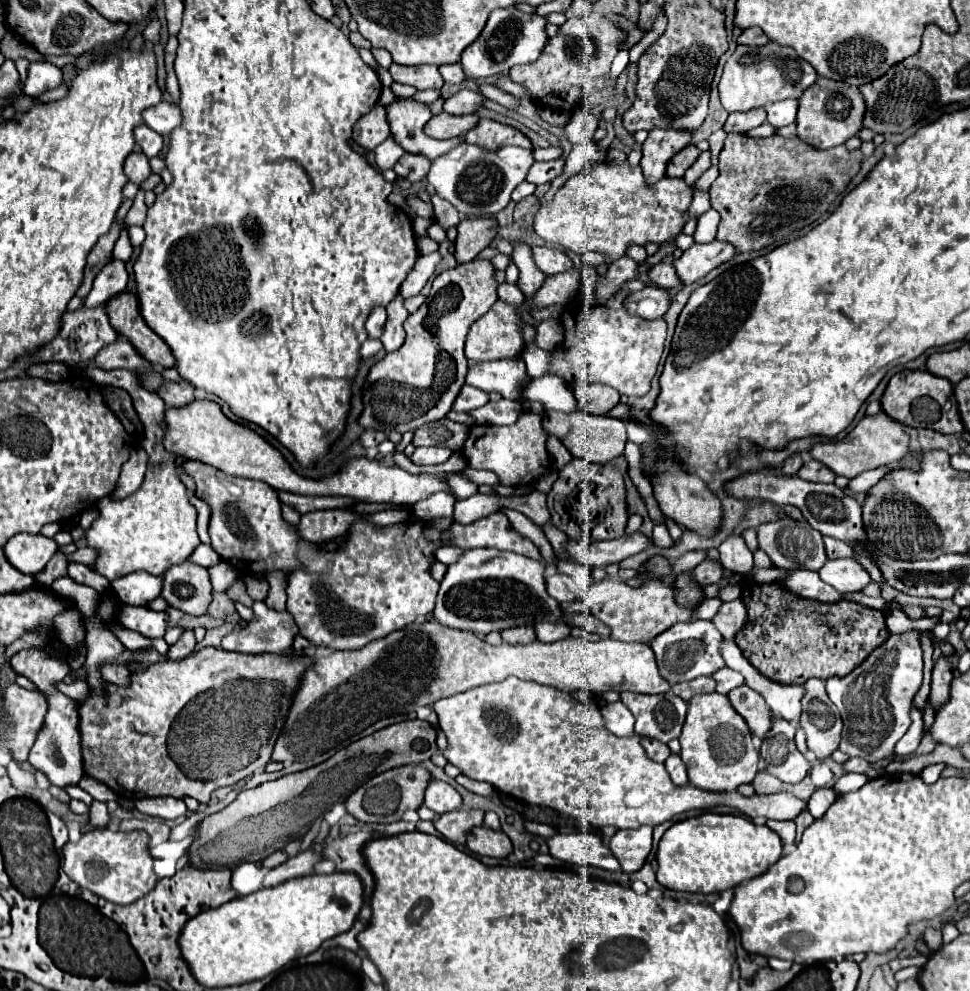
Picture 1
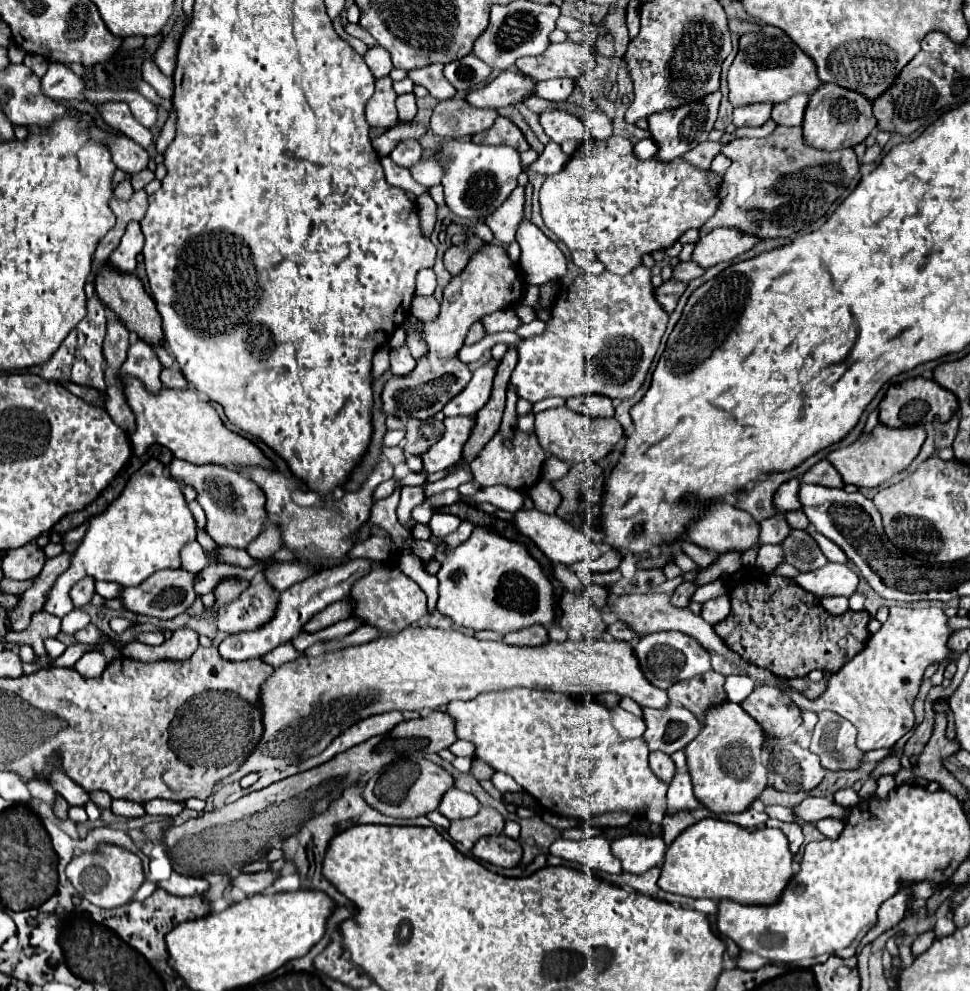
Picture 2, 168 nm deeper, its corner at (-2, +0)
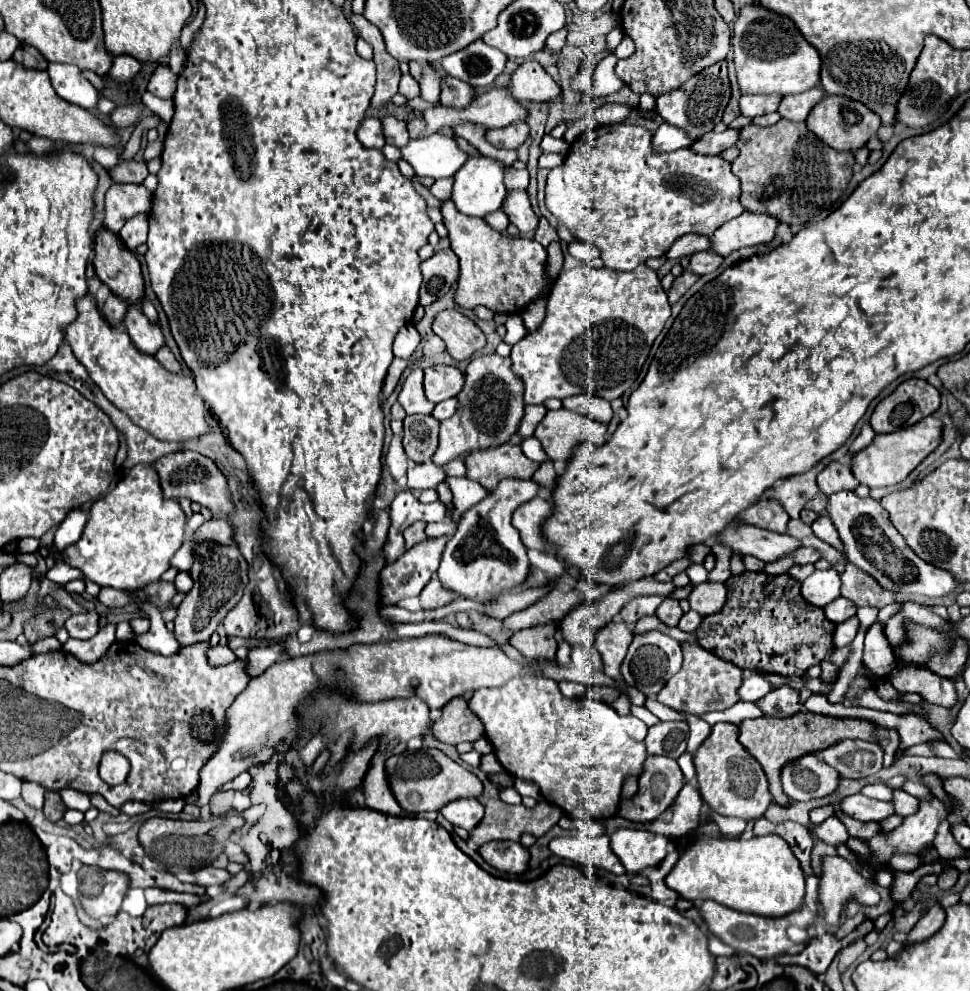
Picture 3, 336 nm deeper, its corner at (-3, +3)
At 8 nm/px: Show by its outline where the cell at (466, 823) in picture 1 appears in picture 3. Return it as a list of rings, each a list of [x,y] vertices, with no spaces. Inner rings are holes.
[[[490,798],[486,802],[486,814],[484,814],[484,820],[470,832],[470,842],[476,844],[476,846],[482,846],[486,842],[492,842],[492,840],[514,840],[518,842],[522,834],[532,834],[536,838],[544,836],[558,820],[562,818],[562,810],[558,806],[552,806],[548,800],[540,798],[538,804],[534,808],[526,808],[524,804],[506,804],[498,798]]]

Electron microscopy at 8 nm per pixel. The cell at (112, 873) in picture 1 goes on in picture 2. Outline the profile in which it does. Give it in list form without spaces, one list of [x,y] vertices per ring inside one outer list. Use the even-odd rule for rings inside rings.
[[[99,845],[91,853],[73,857],[71,863],[67,865],[65,873],[83,899],[87,899],[93,905],[103,907],[103,909],[115,909],[115,907],[129,903],[135,897],[141,883],[145,881],[145,871],[143,871],[141,859],[135,853],[131,853],[129,849],[117,847],[117,845]]]

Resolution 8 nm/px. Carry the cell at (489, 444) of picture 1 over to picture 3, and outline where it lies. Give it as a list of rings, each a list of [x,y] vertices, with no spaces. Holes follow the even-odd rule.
[[[502,444],[498,448],[488,448],[472,452],[464,460],[466,478],[480,482],[486,490],[494,490],[502,478],[532,478],[538,470],[538,462],[524,456],[518,444]]]

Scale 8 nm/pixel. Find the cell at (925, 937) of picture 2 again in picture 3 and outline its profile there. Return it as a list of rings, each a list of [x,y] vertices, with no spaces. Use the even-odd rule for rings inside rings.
[[[932,906],[918,922],[916,926],[910,930],[908,934],[908,944],[916,944],[916,942],[922,942],[926,938],[930,938],[932,934],[936,934],[942,924],[946,920],[946,912],[942,906]]]

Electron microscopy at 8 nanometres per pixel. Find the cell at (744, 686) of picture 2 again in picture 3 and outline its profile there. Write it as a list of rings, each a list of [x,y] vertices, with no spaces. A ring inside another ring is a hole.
[[[750,672],[744,680],[744,684],[740,686],[740,700],[750,700],[750,702],[758,702],[760,698],[764,698],[770,690],[774,690],[774,686],[768,682],[768,678],[764,674],[758,672]]]

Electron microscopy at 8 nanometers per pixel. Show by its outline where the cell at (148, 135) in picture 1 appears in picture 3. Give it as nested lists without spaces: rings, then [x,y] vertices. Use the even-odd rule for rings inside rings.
[[[48,64],[48,74],[56,94],[66,102],[72,102],[80,108],[94,108],[98,102],[96,88],[82,76],[78,66],[70,64]]]

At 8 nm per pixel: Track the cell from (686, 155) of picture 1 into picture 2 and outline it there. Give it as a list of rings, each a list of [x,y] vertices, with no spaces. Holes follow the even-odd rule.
[[[705,141],[705,143],[697,145],[695,149],[687,151],[687,153],[683,155],[683,159],[689,161],[691,165],[699,167],[699,169],[709,169],[713,157],[715,157],[719,151],[721,151],[721,143],[717,143],[717,141],[715,141],[715,143],[713,143],[713,141]]]

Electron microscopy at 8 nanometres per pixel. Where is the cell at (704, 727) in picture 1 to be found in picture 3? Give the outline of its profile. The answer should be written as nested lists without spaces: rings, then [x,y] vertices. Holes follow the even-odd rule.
[[[720,722],[714,732],[706,738],[694,756],[698,792],[712,812],[732,818],[742,818],[746,822],[764,816],[764,810],[772,804],[772,794],[768,790],[768,780],[760,764],[742,748],[738,742],[738,726],[730,722]]]

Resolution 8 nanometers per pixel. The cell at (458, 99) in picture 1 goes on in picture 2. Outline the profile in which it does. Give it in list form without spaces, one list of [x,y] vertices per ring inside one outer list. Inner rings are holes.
[[[507,69],[485,87],[469,91],[465,101],[477,109],[485,109],[485,107],[499,109],[499,107],[521,103],[525,97],[531,97],[533,85],[535,81],[531,77]]]

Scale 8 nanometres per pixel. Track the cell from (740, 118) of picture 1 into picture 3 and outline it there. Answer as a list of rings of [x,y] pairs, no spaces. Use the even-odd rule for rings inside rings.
[[[772,94],[772,96],[742,96],[740,98],[740,110],[742,110],[742,116],[762,116],[762,114],[770,114],[770,112],[776,112],[778,110],[778,104],[780,104],[780,94]]]

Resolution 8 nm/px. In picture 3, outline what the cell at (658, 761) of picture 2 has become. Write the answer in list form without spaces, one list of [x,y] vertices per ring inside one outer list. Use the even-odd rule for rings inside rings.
[[[648,756],[644,762],[644,774],[640,774],[638,786],[640,786],[638,792],[620,804],[618,816],[632,820],[632,822],[652,822],[668,806],[672,806],[672,802],[676,800],[676,794],[684,786],[684,776],[682,776],[682,770],[680,770],[676,760],[666,758],[666,756]]]

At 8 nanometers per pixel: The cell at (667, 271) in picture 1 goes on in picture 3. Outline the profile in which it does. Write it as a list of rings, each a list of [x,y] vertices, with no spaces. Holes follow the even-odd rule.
[[[706,250],[706,252],[696,252],[696,254],[692,254],[690,256],[690,270],[692,272],[696,272],[696,274],[710,274],[710,272],[714,272],[720,264],[722,264],[722,256],[720,254],[716,254],[714,250]]]

